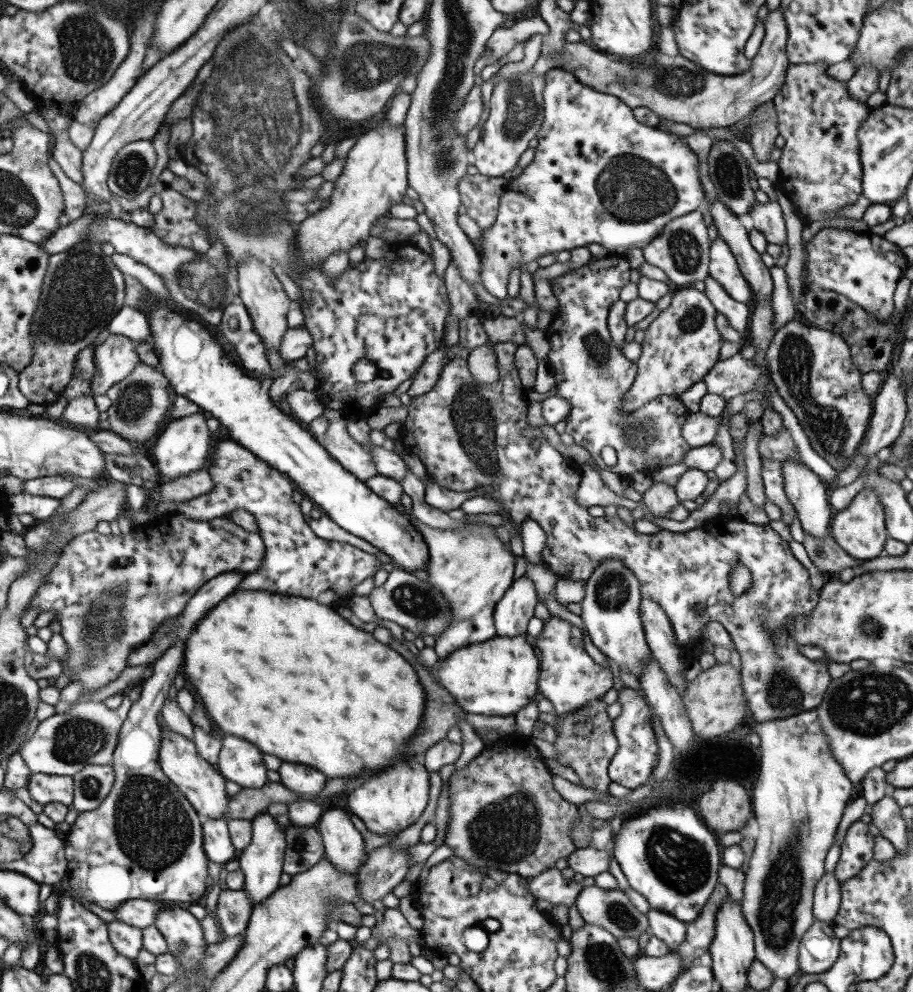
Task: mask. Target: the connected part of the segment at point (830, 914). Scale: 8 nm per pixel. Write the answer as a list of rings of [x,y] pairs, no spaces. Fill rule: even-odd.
[[[833,872],[823,873],[815,883],[812,894],[812,915],[814,919],[833,924],[841,898],[840,882]]]

